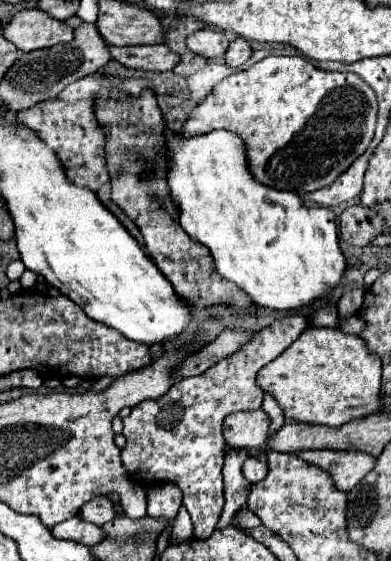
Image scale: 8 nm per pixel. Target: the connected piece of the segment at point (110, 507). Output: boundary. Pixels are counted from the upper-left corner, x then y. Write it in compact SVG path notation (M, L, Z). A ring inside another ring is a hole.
M98 495L92 501L82 505L80 517L90 521L90 523L96 523L98 527L102 527L104 523L114 519L114 503L110 501L108 495Z

